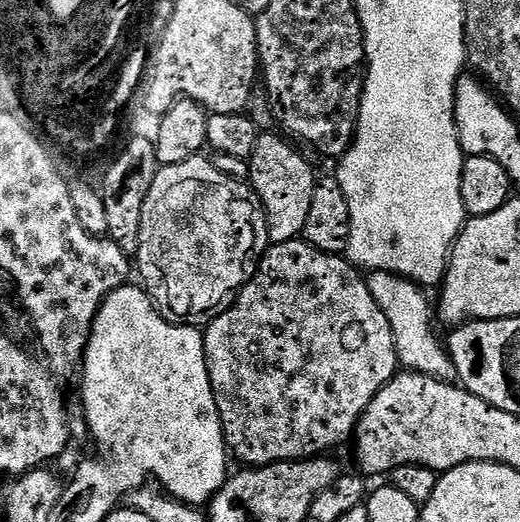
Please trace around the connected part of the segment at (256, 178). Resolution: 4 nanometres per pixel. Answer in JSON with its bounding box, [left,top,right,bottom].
[248,131,318,245]

